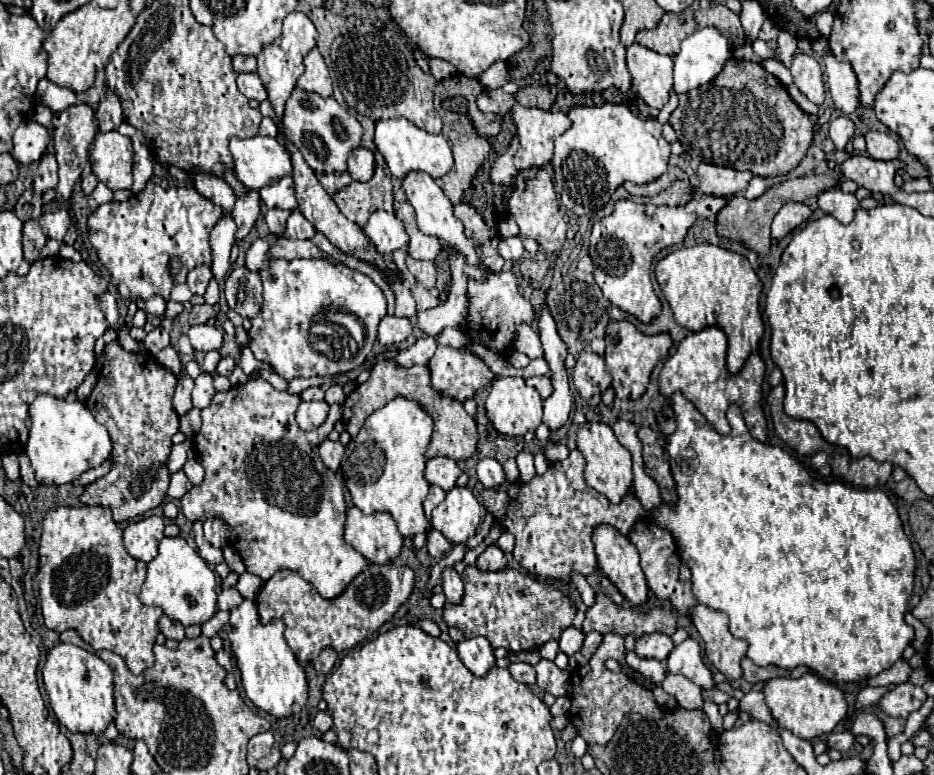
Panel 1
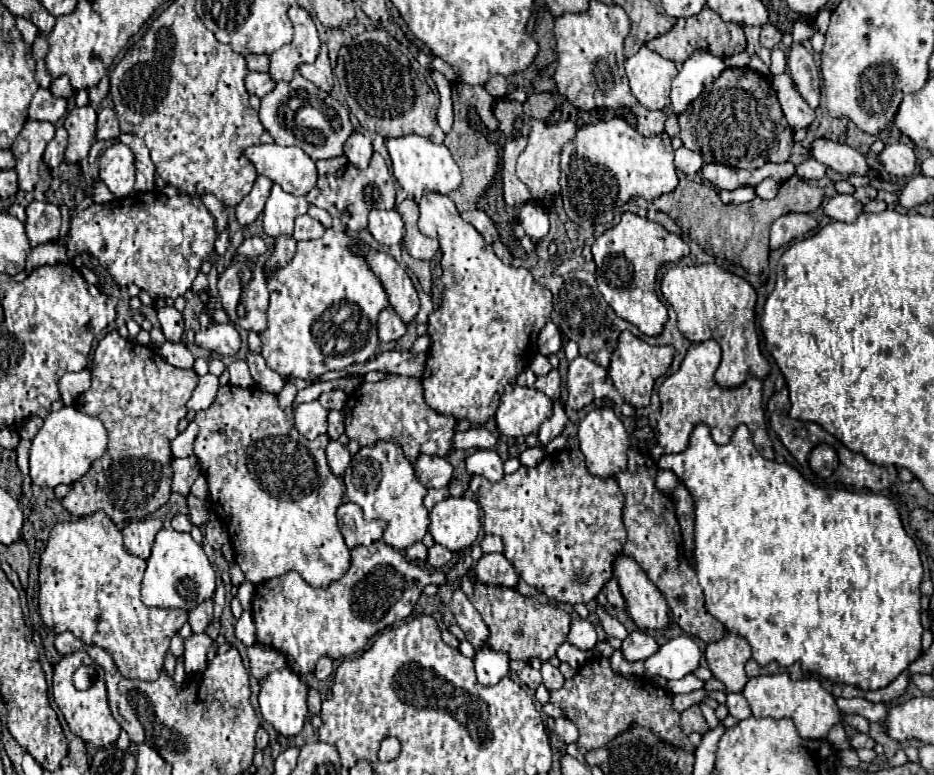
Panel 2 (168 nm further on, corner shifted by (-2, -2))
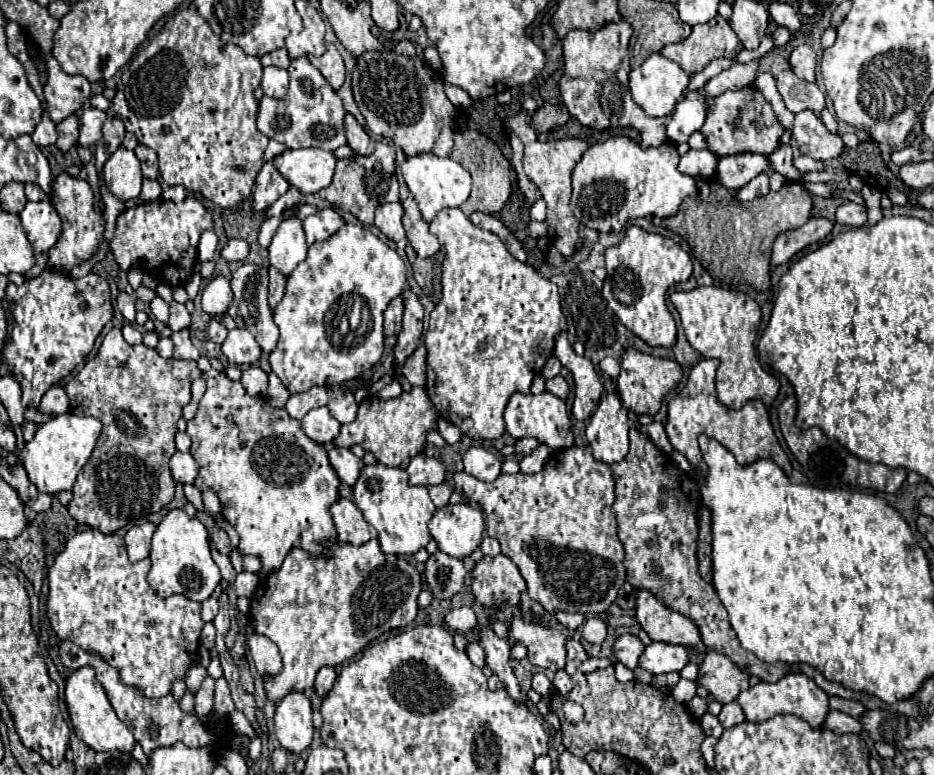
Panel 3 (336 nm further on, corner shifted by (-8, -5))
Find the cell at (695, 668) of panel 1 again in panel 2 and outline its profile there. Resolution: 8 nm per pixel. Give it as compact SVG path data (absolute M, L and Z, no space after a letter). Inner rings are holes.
M677 636L659 646L659 650L645 660L645 676L663 676L665 680L679 680L691 674L701 660L701 652L693 638Z

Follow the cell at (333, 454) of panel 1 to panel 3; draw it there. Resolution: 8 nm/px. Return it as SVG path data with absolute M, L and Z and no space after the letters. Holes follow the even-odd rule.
M335 447L335 449L329 451L329 463L337 471L339 479L343 483L347 483L347 485L353 485L357 481L359 469L363 465L361 459L351 453L351 449L339 449L339 447Z

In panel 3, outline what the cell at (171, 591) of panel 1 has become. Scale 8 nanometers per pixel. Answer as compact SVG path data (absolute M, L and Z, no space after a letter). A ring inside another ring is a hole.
M181 509L169 511L169 515L157 525L149 557L153 567L147 575L147 581L159 597L183 595L189 597L191 601L203 603L205 599L211 597L211 593L221 581L219 567L215 565L209 553L207 529L199 519L189 519L187 513Z

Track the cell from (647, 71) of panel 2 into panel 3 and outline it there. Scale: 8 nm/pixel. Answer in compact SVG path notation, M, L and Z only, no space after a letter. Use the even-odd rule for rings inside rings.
M651 53L643 65L635 67L629 73L629 87L631 87L633 101L639 107L643 107L643 111L649 117L663 117L673 113L675 103L681 99L687 85L689 85L689 75L677 63L665 59L661 53Z

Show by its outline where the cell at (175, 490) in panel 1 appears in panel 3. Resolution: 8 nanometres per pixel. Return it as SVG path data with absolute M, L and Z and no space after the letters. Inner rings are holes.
M177 451L171 461L169 461L169 467L171 467L171 475L177 483L181 485L187 485L187 483L195 483L197 479L197 461L189 455L189 453L181 453Z

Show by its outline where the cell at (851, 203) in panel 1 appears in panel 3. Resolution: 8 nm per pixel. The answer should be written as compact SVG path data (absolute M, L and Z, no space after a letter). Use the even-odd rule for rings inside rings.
M845 201L837 207L835 211L837 215L837 223L841 225L849 225L849 227L861 227L867 223L867 209L859 203L853 201Z

